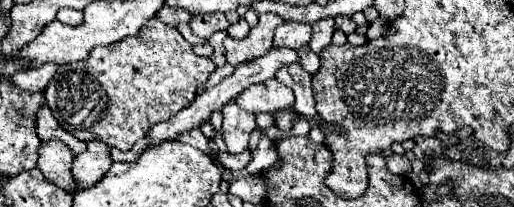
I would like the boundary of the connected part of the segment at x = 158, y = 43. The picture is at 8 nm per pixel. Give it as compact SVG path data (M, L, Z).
M158 19L148 21L138 37L126 37L116 45L96 47L90 57L84 61L74 61L58 67L56 75L50 79L46 87L46 101L60 125L82 141L104 141L110 147L118 147L120 151L130 151L132 145L146 135L150 127L160 121L168 121L182 109L186 109L194 97L196 89L202 87L210 73L216 69L212 59L198 57L192 51L192 45L184 41L184 37Z

